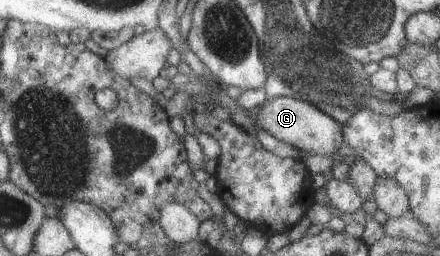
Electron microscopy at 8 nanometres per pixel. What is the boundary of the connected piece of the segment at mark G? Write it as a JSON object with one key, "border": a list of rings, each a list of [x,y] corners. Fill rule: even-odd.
{"border":[[[288,96],[274,98],[273,101],[264,103],[263,108],[257,115],[252,117],[252,120],[261,125],[264,130],[277,140],[289,144],[301,151],[305,151],[308,156],[323,155],[332,157],[335,155],[337,149],[343,143],[346,143],[346,136],[343,135],[343,123],[339,123],[338,120],[333,119],[331,115],[328,115],[314,104],[302,101],[298,98],[291,98]]]}

